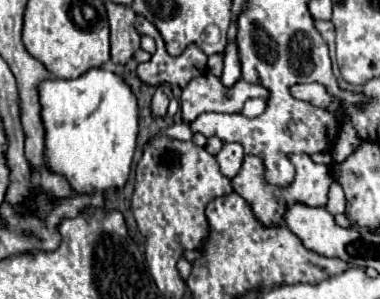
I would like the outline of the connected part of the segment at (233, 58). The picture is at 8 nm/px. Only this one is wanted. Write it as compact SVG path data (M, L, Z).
M230 43L226 47L224 53L224 73L222 73L222 83L226 83L226 87L232 87L238 79L240 79L240 63L238 63L238 49L236 43Z

